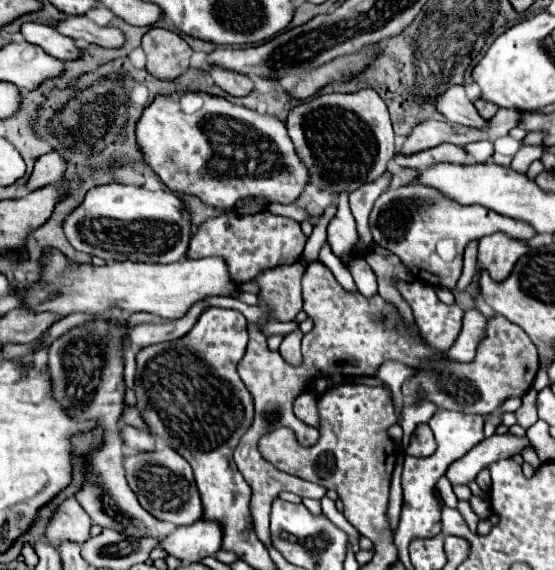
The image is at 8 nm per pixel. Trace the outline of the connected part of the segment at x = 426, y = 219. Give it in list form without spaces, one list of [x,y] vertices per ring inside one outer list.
[[[420,183],[404,185],[404,199],[402,199],[402,187],[386,189],[374,203],[370,231],[374,235],[374,241],[382,249],[388,249],[390,253],[402,259],[402,263],[410,269],[416,281],[428,285],[444,285],[444,287],[456,287],[456,281],[462,273],[462,257],[458,255],[452,263],[442,261],[436,253],[436,243],[440,239],[452,237],[458,241],[458,249],[466,249],[470,241],[482,239],[484,235],[492,233],[504,233],[510,239],[524,243],[528,243],[536,235],[534,227],[530,227],[524,221],[498,215],[482,205],[460,205],[454,199],[442,195],[438,189]]]

